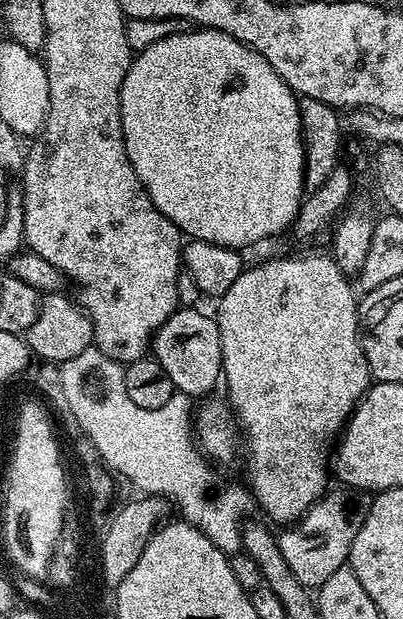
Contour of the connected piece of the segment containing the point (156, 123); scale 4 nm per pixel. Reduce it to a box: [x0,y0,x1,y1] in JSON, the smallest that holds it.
[121,27,305,250]

